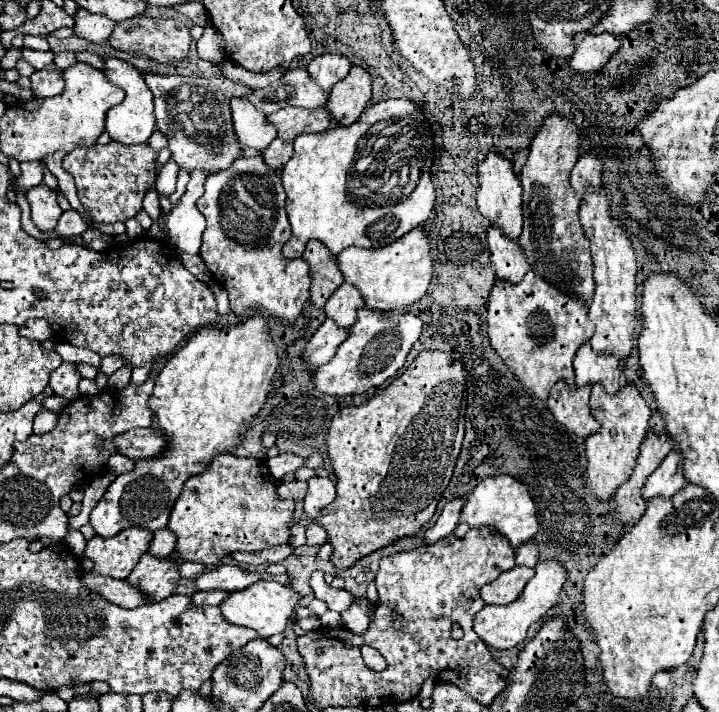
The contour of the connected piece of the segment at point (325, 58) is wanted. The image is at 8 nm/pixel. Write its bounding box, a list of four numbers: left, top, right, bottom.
[306,54,350,92]

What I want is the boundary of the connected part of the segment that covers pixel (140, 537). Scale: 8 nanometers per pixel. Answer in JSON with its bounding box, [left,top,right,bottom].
[86,528,154,578]

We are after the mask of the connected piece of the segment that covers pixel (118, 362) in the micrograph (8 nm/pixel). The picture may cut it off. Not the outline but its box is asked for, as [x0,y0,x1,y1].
[102,356,124,376]

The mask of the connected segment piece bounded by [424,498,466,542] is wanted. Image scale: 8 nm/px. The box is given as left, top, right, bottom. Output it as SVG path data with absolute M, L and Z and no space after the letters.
M454 498L454 500L450 500L450 502L444 506L438 522L436 522L432 528L426 530L426 536L424 536L426 542L438 542L440 538L444 538L444 536L448 536L448 534L454 532L454 528L458 526L460 510L462 510L462 504L464 504L464 502L466 502L464 498Z

